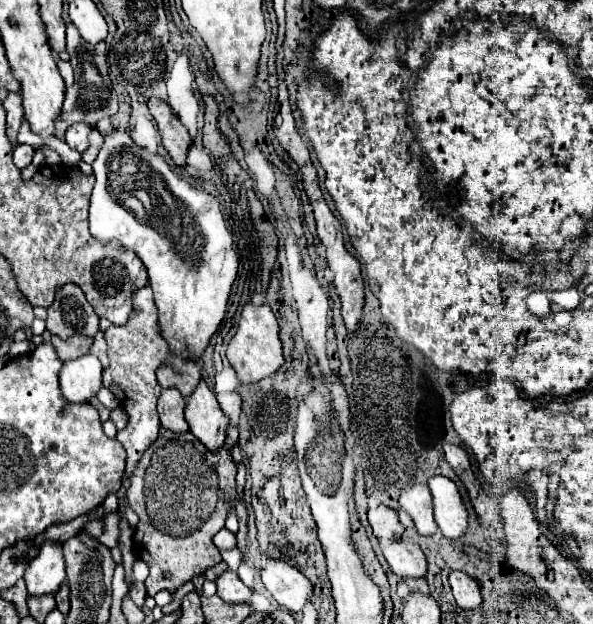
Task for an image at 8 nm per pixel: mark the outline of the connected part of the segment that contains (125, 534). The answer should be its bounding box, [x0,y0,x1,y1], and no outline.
[118,509,134,587]

